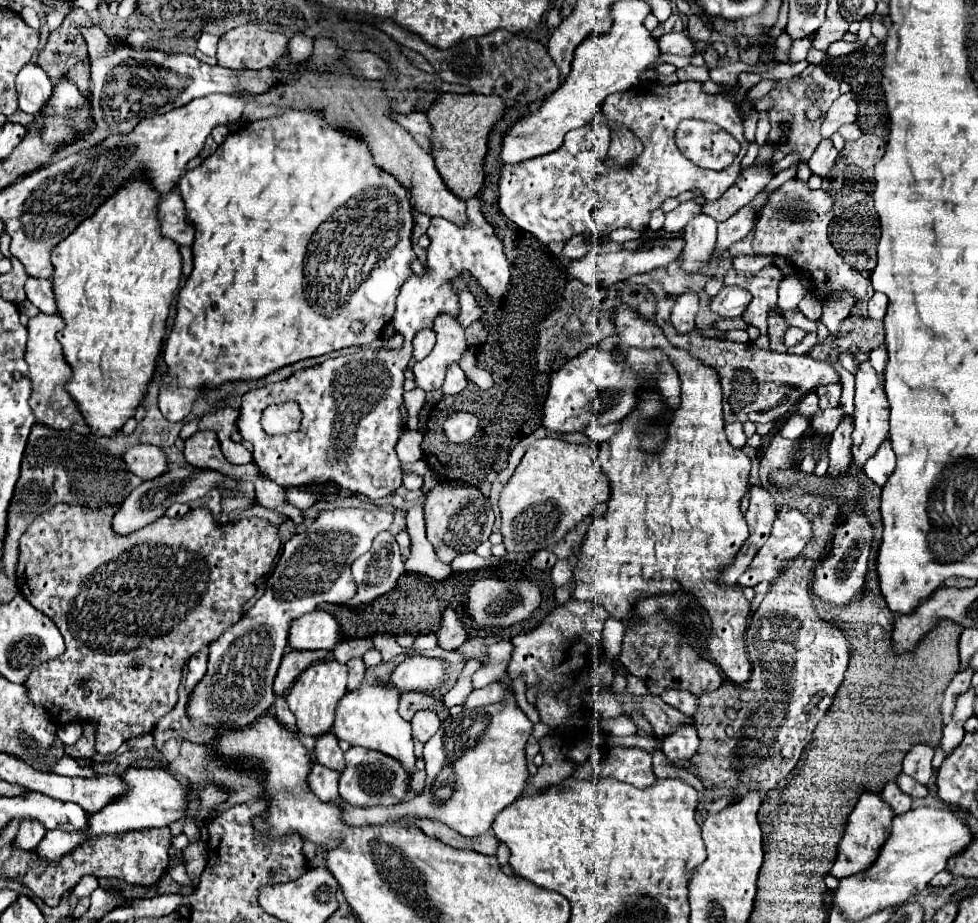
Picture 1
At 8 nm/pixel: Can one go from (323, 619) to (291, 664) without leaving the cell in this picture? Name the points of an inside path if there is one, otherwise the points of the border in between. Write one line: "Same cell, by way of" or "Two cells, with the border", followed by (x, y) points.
Two cells, with the border (287, 648), (292, 649), (293, 652), (312, 652), (317, 650), (326, 650), (330, 653)

